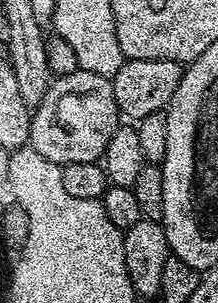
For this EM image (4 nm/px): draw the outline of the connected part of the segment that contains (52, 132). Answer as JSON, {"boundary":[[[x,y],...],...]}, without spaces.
{"boundary":[[[73,69],[51,82],[44,101],[33,108],[30,117],[29,146],[34,148],[40,157],[48,157],[48,161],[59,165],[67,163],[97,163],[108,149],[108,141],[112,141],[112,133],[120,126],[120,112],[116,105],[116,93],[112,93],[112,82],[107,76],[81,69]]]}

